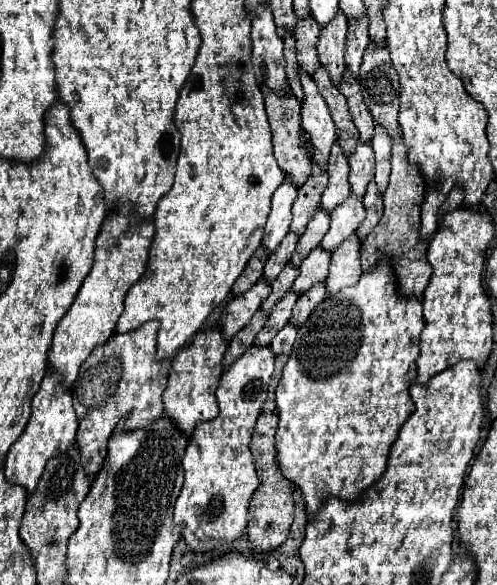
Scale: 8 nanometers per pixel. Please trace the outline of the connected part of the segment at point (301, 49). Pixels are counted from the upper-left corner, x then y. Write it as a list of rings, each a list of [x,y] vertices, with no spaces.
[[[314,17],[296,19],[296,27],[292,31],[292,35],[296,39],[296,57],[298,57],[300,67],[308,75],[314,75],[314,71],[320,65],[320,61],[316,57],[318,33],[320,33],[320,25],[318,25],[318,21]]]

